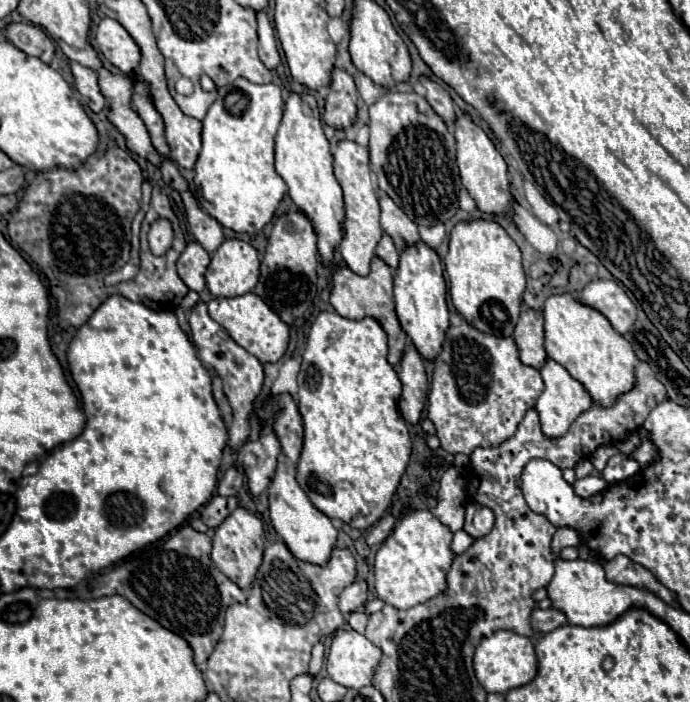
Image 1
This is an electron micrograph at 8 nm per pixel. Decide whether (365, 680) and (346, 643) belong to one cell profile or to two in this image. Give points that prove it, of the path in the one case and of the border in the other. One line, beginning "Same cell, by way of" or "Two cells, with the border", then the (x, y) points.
Same cell, by way of (350, 664)

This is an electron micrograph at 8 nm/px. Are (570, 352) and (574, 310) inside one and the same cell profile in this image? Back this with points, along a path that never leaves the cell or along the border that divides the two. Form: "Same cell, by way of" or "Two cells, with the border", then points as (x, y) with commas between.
Same cell, by way of (572, 331)

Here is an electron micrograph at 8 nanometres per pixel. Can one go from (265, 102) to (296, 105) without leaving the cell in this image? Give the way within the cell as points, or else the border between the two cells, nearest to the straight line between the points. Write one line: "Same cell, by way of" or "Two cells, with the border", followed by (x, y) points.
Two cells, with the border (284, 102), (283, 117), (275, 136), (274, 163), (275, 170), (277, 170), (285, 184), (287, 184)

